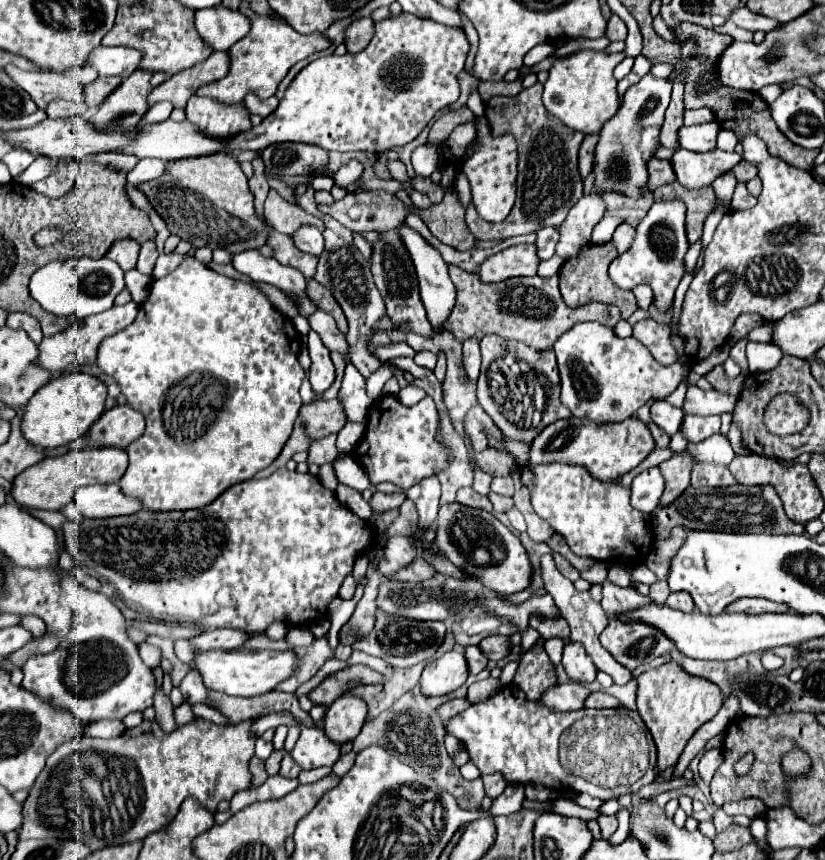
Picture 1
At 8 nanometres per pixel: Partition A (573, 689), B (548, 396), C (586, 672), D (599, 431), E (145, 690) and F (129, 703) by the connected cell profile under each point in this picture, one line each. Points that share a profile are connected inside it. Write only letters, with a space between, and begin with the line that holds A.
A
B
C
D
E F

